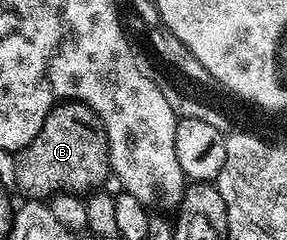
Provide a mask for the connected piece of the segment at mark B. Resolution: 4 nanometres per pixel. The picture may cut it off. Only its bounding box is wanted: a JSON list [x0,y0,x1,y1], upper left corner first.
[16,101,110,199]

